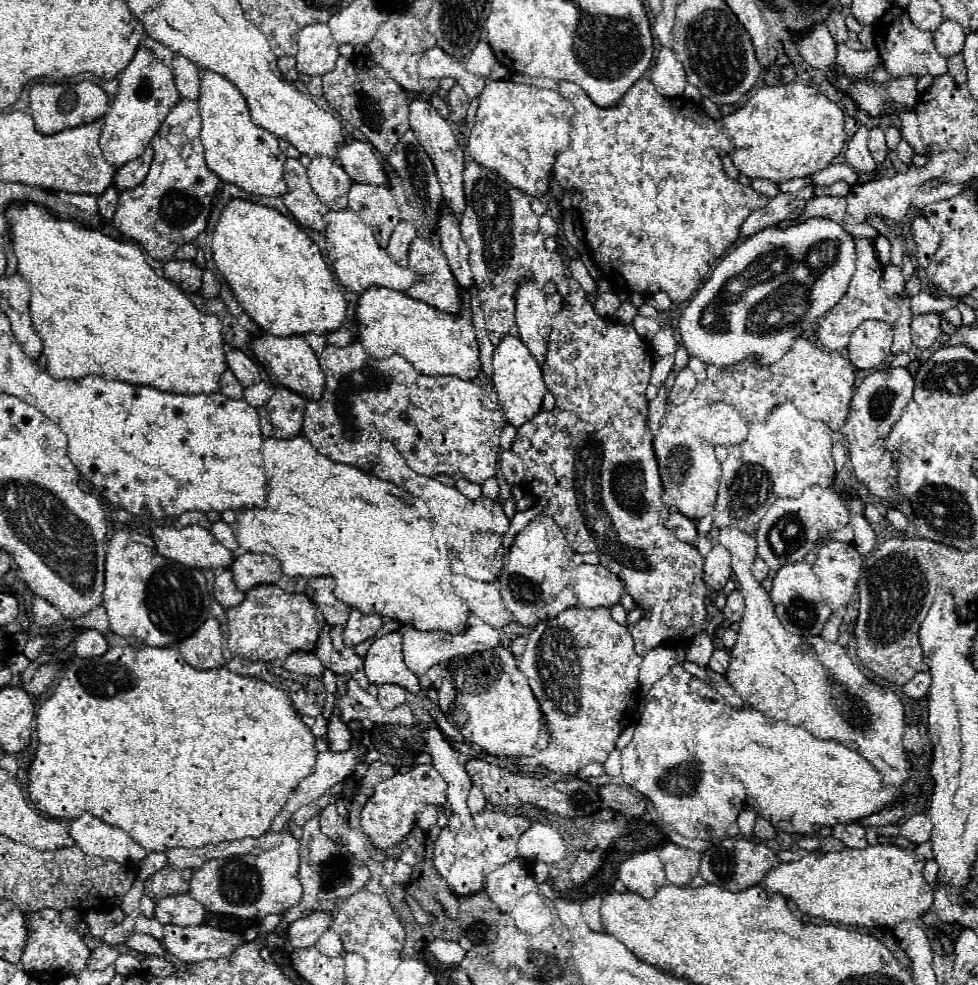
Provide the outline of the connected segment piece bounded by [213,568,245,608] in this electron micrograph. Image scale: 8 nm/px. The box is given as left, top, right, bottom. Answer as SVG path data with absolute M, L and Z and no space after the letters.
M225 568L225 570L217 576L213 594L215 594L215 600L221 602L223 608L237 606L237 604L241 604L241 600L245 598L245 594L235 588L235 584L233 584L233 574L231 574L229 568Z

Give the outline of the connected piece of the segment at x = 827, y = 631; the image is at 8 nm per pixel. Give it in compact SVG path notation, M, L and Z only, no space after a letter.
M831 618L831 620L825 624L825 628L823 628L821 636L823 636L825 640L829 640L829 642L837 642L837 638L841 636L839 626L841 626L841 622L839 622L837 618Z

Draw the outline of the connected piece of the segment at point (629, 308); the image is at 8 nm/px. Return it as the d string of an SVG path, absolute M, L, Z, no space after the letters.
M623 302L621 308L619 308L619 312L617 312L617 320L631 324L635 316L637 316L637 308L631 302Z

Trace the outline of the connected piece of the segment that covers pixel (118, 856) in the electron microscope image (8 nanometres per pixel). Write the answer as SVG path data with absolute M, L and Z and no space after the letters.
M83 814L71 822L71 836L77 848L89 856L113 862L141 862L147 856L147 850L125 830L105 824L93 814Z

